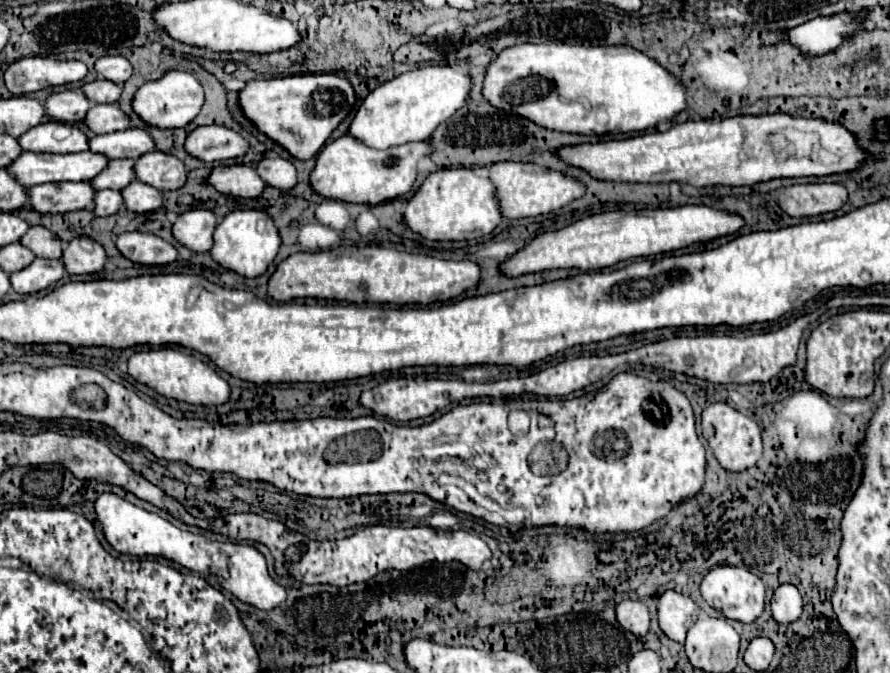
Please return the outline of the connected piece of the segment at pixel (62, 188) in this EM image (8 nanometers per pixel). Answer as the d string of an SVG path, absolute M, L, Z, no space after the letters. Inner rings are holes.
M61 182L61 184L37 184L29 188L33 196L29 196L29 204L37 212L71 212L91 208L97 190L91 182Z

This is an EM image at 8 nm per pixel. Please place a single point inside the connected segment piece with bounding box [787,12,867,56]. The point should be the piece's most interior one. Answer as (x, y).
(821, 35)

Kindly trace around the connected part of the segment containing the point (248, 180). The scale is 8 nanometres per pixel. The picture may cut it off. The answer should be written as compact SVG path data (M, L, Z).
M217 166L213 168L209 182L221 192L239 198L257 198L265 188L265 180L257 174L253 166Z

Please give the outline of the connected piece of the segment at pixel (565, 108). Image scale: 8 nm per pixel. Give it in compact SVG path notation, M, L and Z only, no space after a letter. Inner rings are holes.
M517 44L505 48L489 66L483 96L501 110L515 110L535 124L559 132L575 134L627 134L657 128L659 122L669 122L685 112L685 84L663 68L659 62L631 46L575 46L575 44Z

